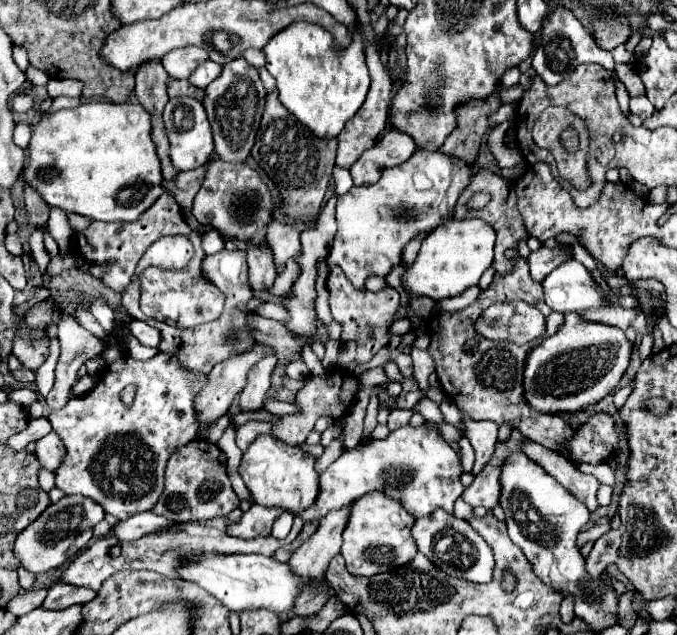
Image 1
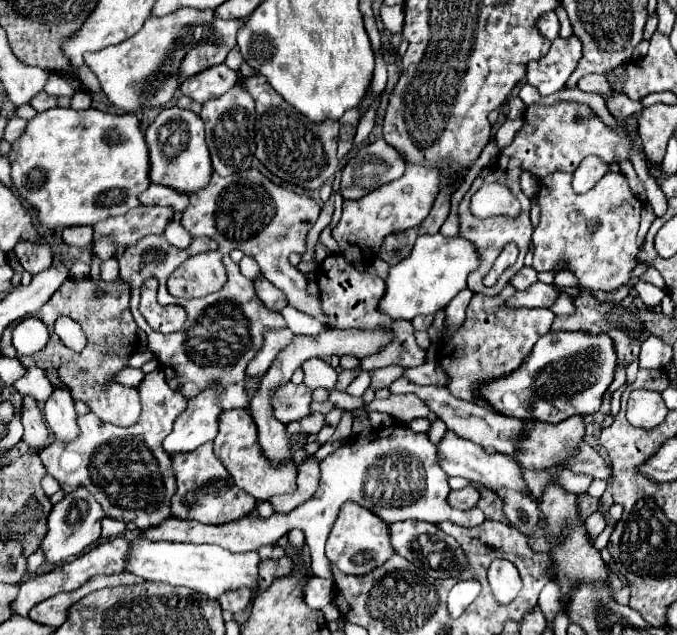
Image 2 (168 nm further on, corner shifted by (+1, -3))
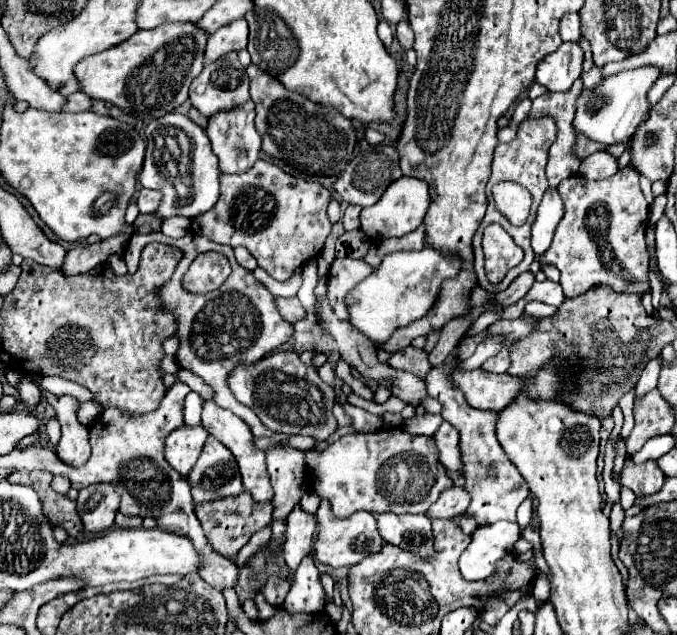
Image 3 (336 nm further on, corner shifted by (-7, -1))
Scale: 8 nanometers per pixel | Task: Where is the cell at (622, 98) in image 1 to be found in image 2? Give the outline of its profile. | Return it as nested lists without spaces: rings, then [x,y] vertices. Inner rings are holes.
[[[573,35],[569,39],[555,39],[549,53],[527,65],[527,83],[539,89],[539,93],[551,95],[563,89],[569,75],[575,71],[581,59],[581,41]]]

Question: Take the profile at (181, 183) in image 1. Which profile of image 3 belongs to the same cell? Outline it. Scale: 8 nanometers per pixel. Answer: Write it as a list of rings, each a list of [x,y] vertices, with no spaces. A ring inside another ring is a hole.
[[[141,189],[137,195],[137,207],[141,213],[155,213],[161,205],[161,191],[153,191],[153,189]]]

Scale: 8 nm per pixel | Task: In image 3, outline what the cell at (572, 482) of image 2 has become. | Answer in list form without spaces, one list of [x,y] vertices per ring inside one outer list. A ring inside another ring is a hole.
[[[503,336],[488,337],[485,341],[481,341],[477,345],[477,351],[469,357],[469,359],[447,359],[443,365],[439,367],[431,367],[429,373],[425,375],[425,383],[427,383],[427,391],[431,397],[435,397],[443,409],[441,409],[441,417],[445,421],[449,421],[459,433],[461,433],[461,453],[463,453],[463,461],[465,461],[465,489],[471,493],[471,505],[465,513],[475,515],[479,525],[485,523],[495,523],[499,519],[505,521],[515,521],[515,511],[517,507],[529,497],[529,487],[525,485],[523,475],[519,473],[519,469],[507,459],[501,443],[497,441],[495,435],[495,425],[497,425],[497,413],[495,411],[479,411],[473,409],[461,389],[453,383],[455,371],[471,371],[471,369],[479,369],[481,363],[493,355],[497,355],[497,347],[502,347]]]

